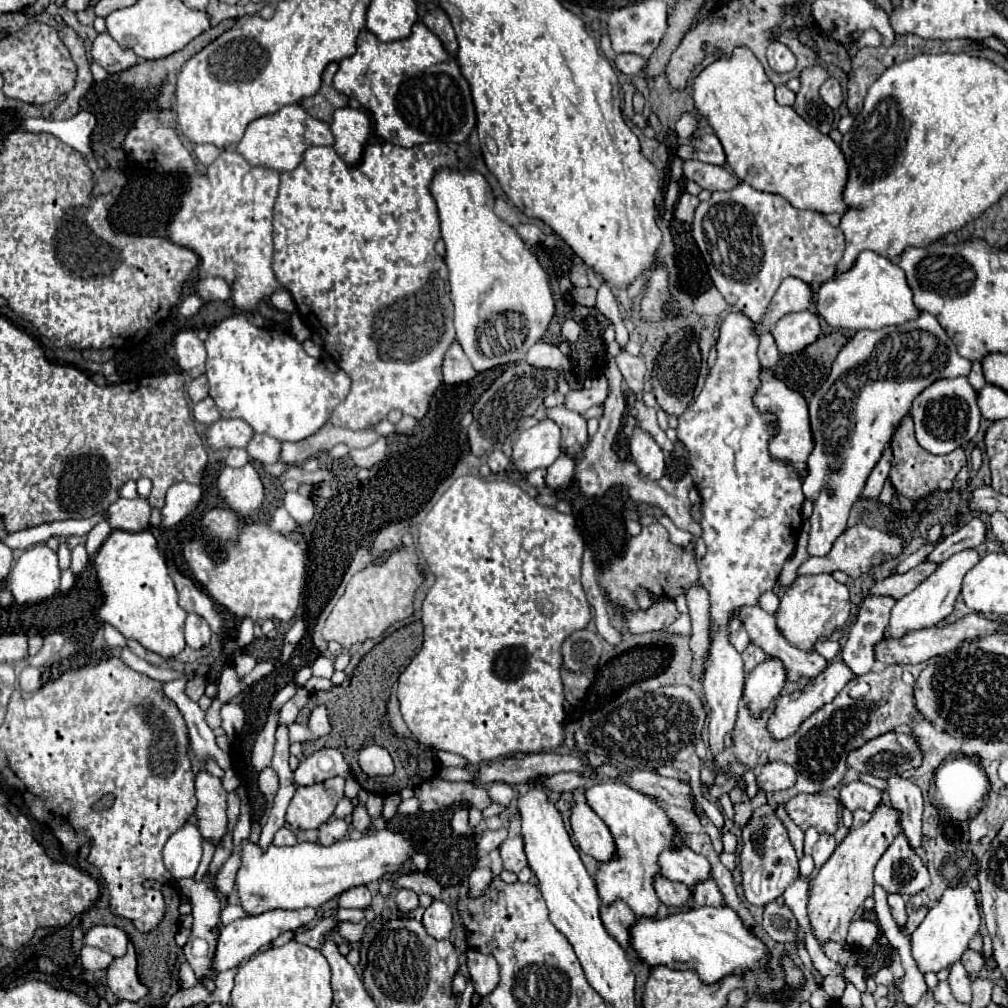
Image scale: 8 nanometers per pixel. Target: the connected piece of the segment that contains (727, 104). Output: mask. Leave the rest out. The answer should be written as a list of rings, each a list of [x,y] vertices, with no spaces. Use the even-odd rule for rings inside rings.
[[[739,48],[729,60],[719,58],[709,64],[693,80],[693,98],[697,112],[707,118],[709,126],[721,140],[727,164],[733,168],[739,180],[747,182],[755,190],[779,194],[799,210],[813,210],[819,214],[845,214],[849,210],[843,202],[849,170],[841,148],[827,134],[821,134],[815,126],[807,124],[791,106],[781,106],[775,102],[775,86],[769,82],[763,66],[751,54],[751,50]]]

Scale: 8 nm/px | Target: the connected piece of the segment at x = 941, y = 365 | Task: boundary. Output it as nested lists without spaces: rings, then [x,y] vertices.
[[[921,312],[919,318],[909,320],[899,326],[885,326],[881,330],[859,330],[837,354],[831,374],[821,390],[815,392],[815,398],[809,402],[809,422],[813,434],[813,450],[807,458],[807,476],[803,478],[803,494],[813,502],[813,516],[809,518],[809,556],[825,556],[833,542],[847,528],[849,510],[855,500],[861,496],[861,490],[879,462],[885,446],[891,440],[895,426],[911,410],[913,398],[941,378],[969,376],[971,360],[957,354],[955,344],[945,334],[941,324],[929,312]]]

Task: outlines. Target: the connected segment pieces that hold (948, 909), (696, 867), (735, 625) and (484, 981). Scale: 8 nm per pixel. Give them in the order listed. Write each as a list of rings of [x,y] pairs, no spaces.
[[[947,888],[945,894],[941,896],[941,900],[927,912],[925,920],[911,934],[913,960],[917,962],[917,968],[923,974],[941,972],[963,956],[969,940],[977,934],[979,922],[981,922],[979,906],[975,900],[977,900],[977,896],[971,888]]]
[[[677,844],[675,848],[663,850],[659,854],[657,864],[661,876],[673,882],[681,882],[685,886],[693,886],[695,882],[709,878],[709,862],[685,844]]]
[[[733,618],[731,622],[729,622],[729,634],[731,634],[731,644],[739,650],[739,652],[743,652],[747,646],[749,646],[749,636],[747,636],[747,632],[745,632],[745,628],[743,628],[743,622],[739,620],[739,618]]]
[[[477,950],[467,952],[467,966],[475,992],[479,996],[491,994],[499,984],[499,964],[491,954],[481,954]]]

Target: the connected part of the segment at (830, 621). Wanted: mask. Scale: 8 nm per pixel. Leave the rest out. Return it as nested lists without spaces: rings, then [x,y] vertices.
[[[831,574],[817,576],[799,576],[795,582],[781,594],[781,604],[777,610],[777,628],[779,632],[797,648],[813,650],[817,640],[827,640],[835,630],[839,630],[851,612],[849,590],[845,584],[839,584]]]

